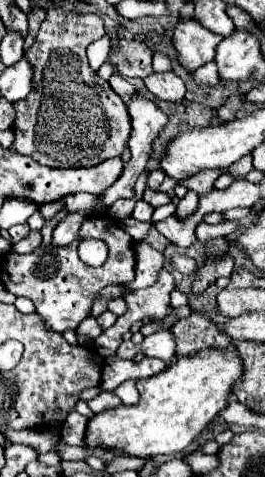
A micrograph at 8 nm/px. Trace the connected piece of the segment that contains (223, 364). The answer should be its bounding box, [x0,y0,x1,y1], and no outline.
[85,348,243,458]

